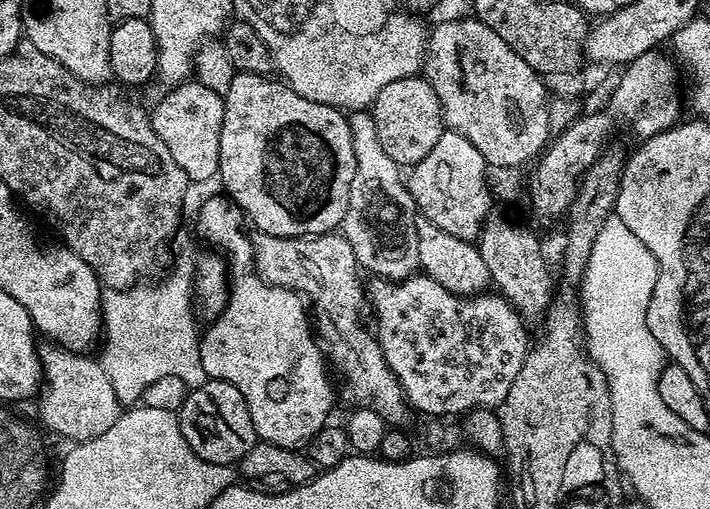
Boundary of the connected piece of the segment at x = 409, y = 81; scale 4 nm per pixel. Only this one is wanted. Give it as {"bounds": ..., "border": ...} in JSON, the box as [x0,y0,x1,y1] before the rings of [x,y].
{"bounds":[370,74,446,166],"border":[[[420,74],[398,78],[398,82],[382,86],[370,105],[370,111],[378,130],[378,142],[382,142],[382,150],[386,150],[386,154],[390,154],[390,158],[394,158],[394,162],[401,166],[422,162],[422,158],[434,150],[434,142],[438,142],[446,130],[438,94],[434,94],[430,82]]]}

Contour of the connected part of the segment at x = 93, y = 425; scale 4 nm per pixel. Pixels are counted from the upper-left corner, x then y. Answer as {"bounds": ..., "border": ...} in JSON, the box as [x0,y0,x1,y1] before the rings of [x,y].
{"bounds":[38,342,122,442],"border":[[[55,342],[41,343],[38,351],[42,369],[42,387],[38,393],[41,422],[50,431],[72,440],[68,442],[93,440],[98,434],[106,434],[118,422],[122,405],[99,359],[91,360],[91,355],[72,352]]]}

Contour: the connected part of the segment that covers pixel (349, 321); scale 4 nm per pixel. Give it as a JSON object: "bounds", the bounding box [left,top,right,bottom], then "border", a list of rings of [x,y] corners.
{"bounds":[251,232,410,425],"border":[[[260,232],[251,237],[251,242],[255,272],[267,284],[300,293],[314,309],[319,339],[326,345],[327,359],[334,368],[336,363],[344,375],[344,396],[350,405],[376,411],[389,425],[403,425],[410,405],[382,354],[382,346],[360,321],[360,311],[366,308],[366,288],[363,283],[360,285],[362,269],[346,237],[336,232],[324,232],[321,236],[271,236]]]}

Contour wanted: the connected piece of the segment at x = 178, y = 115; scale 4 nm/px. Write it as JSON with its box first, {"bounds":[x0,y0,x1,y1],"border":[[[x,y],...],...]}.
{"bounds":[150,82,224,181],"border":[[[185,82],[169,87],[168,92],[156,104],[156,109],[151,109],[150,119],[154,134],[166,142],[166,150],[170,150],[174,162],[182,166],[182,170],[188,175],[189,181],[208,180],[217,175],[220,170],[220,143],[222,142],[222,118],[224,117],[223,95],[210,86],[202,86],[198,82]]]}

